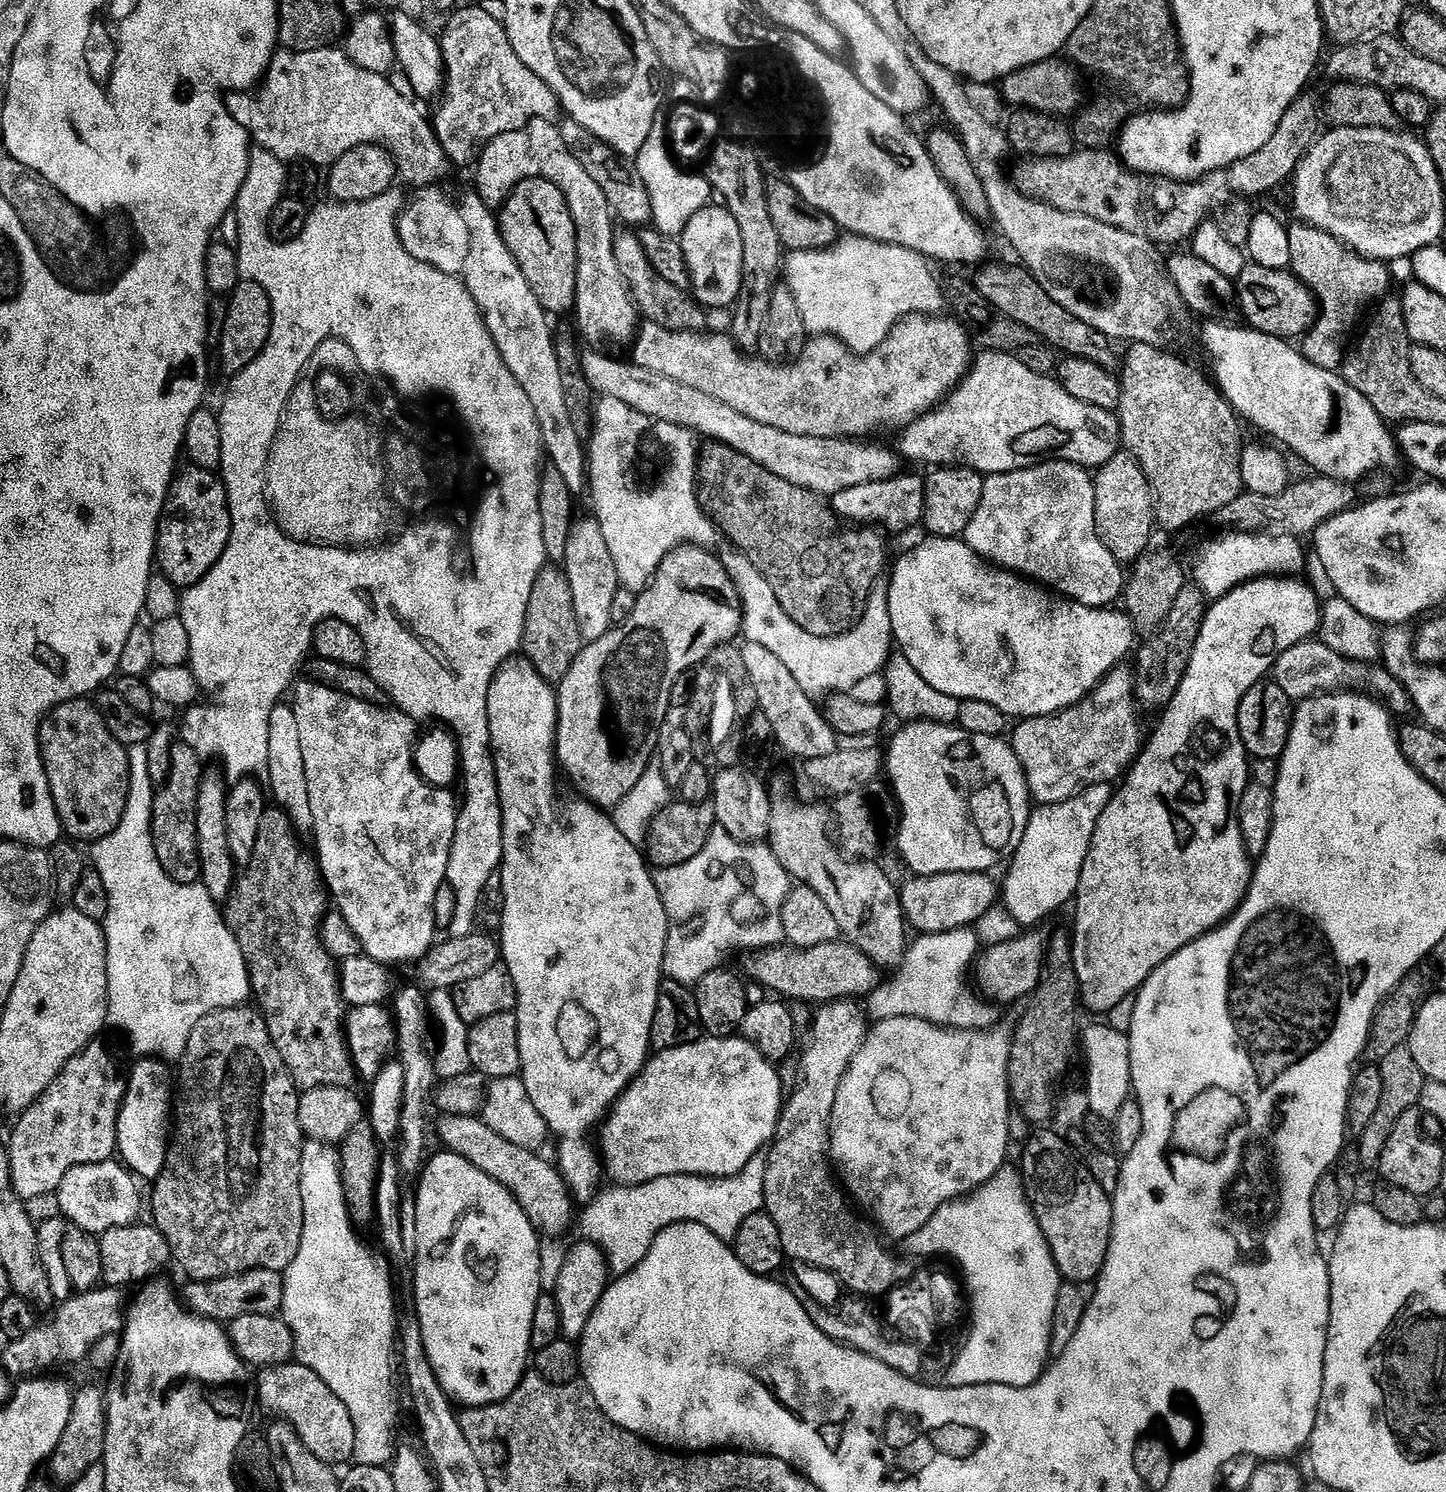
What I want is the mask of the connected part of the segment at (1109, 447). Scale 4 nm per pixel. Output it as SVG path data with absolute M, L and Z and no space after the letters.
M1002 351L1006 352L984 352L981 356L979 353L967 376L948 395L947 400L903 429L899 455L905 461L934 464L930 466L957 464L979 474L1014 472L1025 467L1026 462L1048 457L1067 460L1069 464L1078 464L1085 470L1096 470L1107 465L1112 451L1118 448L1118 422L1113 413L1107 408L1074 398L1060 386L1059 379L1052 377L1051 380L1027 368L1018 357L1011 356L1010 351Z

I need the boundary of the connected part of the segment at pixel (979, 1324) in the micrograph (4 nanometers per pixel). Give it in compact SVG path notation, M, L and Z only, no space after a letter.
M1002 1168L965 1198L945 1203L917 1233L920 1252L948 1252L956 1256L968 1272L976 1320L968 1348L980 1352L980 1360L972 1364L972 1380L985 1380L988 1385L998 1385L998 1380L1000 1385L1006 1385L1006 1380L1016 1380L1018 1388L1028 1388L1040 1379L1051 1353L1050 1340L1062 1277L1024 1193L1021 1175L1010 1168Z

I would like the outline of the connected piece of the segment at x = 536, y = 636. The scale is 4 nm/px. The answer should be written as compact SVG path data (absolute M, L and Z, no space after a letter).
M544 566L536 574L524 619L523 643L528 663L549 682L559 682L580 653L582 637L572 610L572 591L559 567Z

